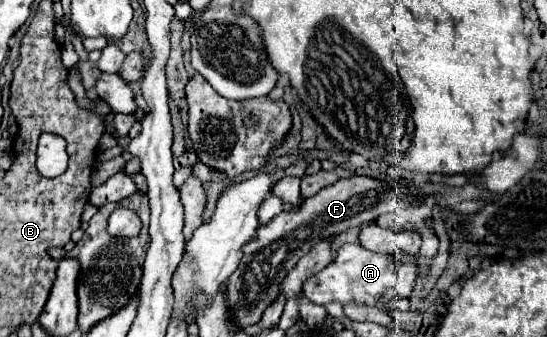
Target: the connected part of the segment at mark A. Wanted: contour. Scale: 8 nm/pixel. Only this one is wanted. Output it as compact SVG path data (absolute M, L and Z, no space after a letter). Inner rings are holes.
M345 243L337 249L335 261L312 275L303 285L303 295L315 305L327 305L331 301L341 303L343 307L349 303L363 307L377 307L385 313L391 313L391 303L397 297L409 297L417 279L419 265L415 263L415 255L385 255L373 253L359 243ZM403 261L403 263L399 263Z

